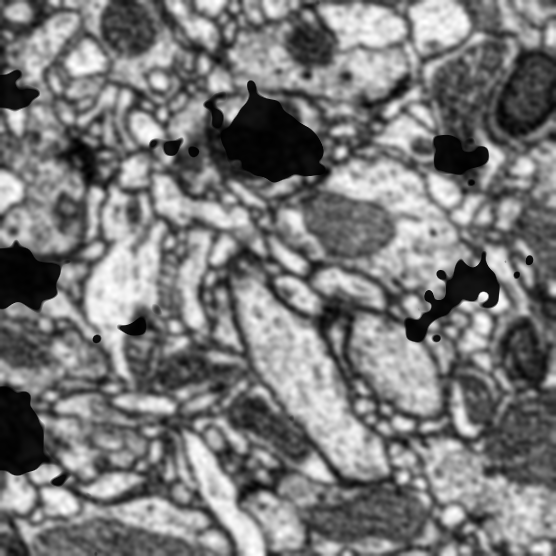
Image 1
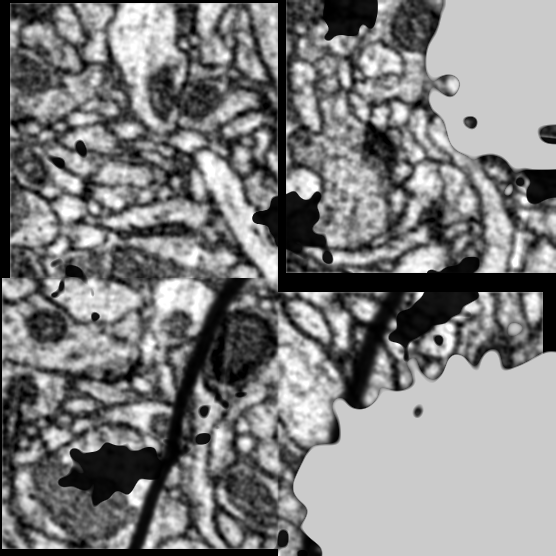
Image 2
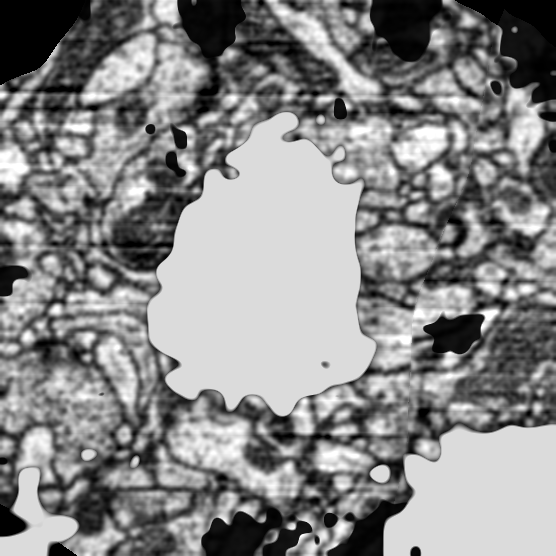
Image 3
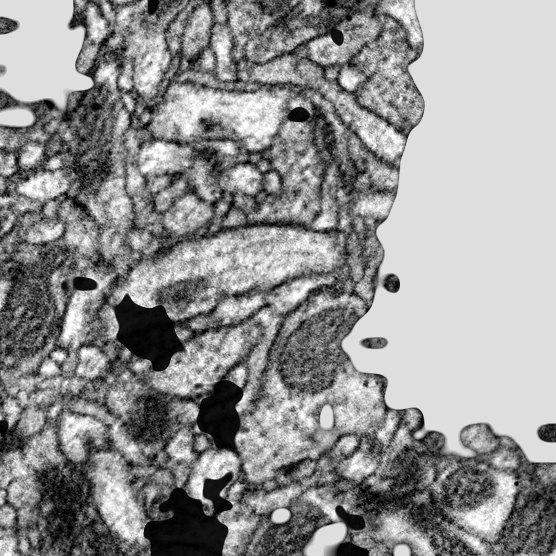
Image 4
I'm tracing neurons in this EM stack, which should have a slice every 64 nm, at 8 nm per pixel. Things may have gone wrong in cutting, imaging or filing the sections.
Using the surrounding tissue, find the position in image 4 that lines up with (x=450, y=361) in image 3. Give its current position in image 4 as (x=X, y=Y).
(x=83, y=269)

